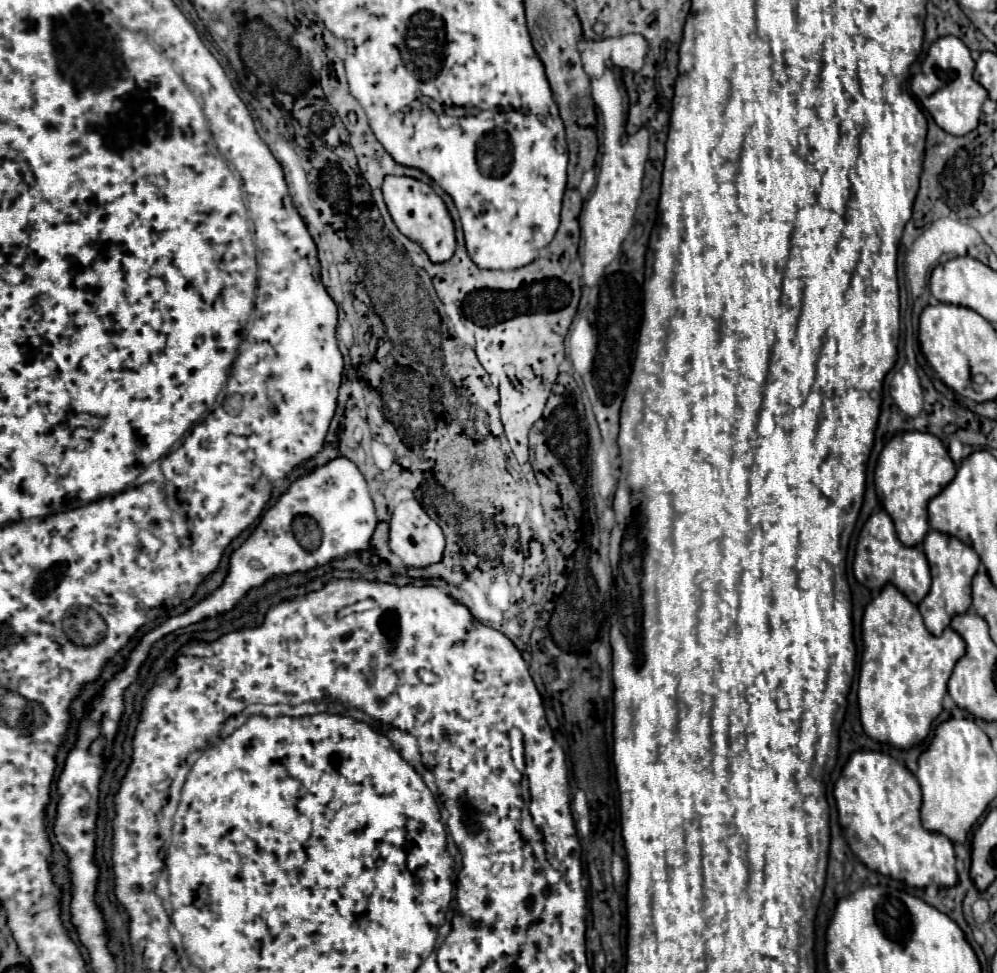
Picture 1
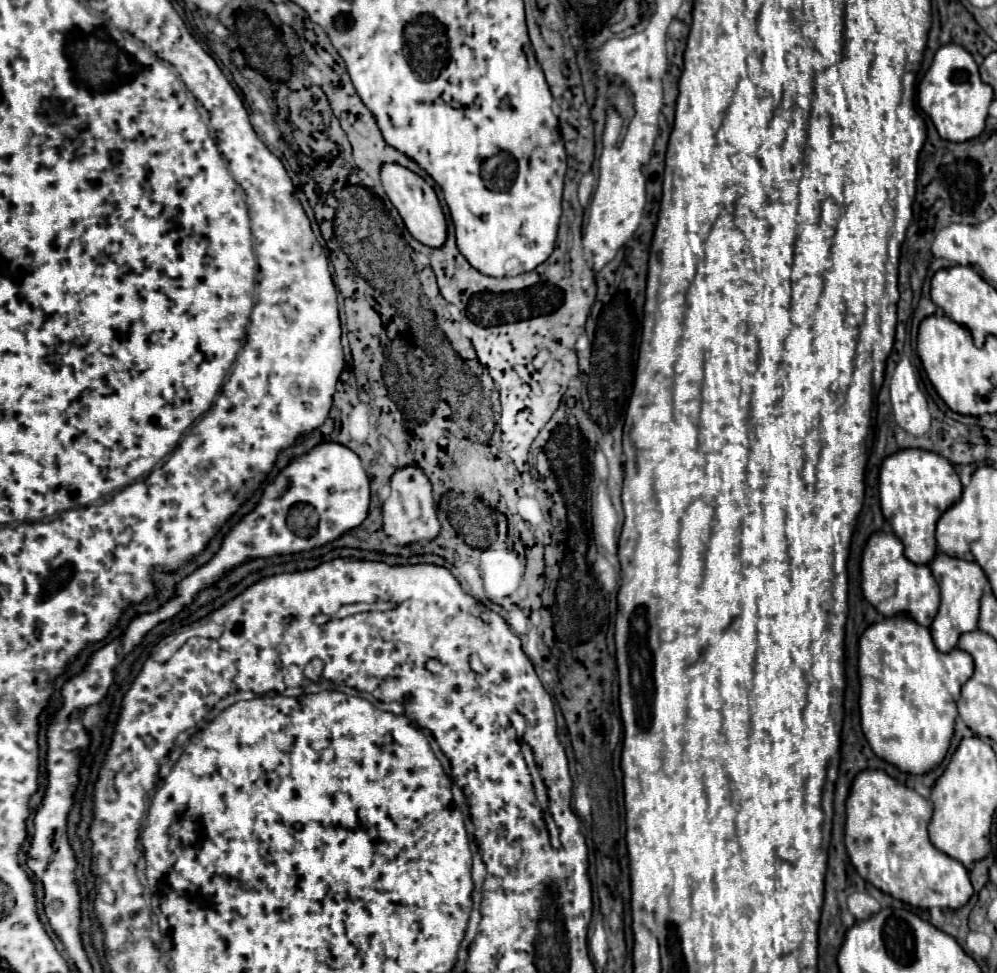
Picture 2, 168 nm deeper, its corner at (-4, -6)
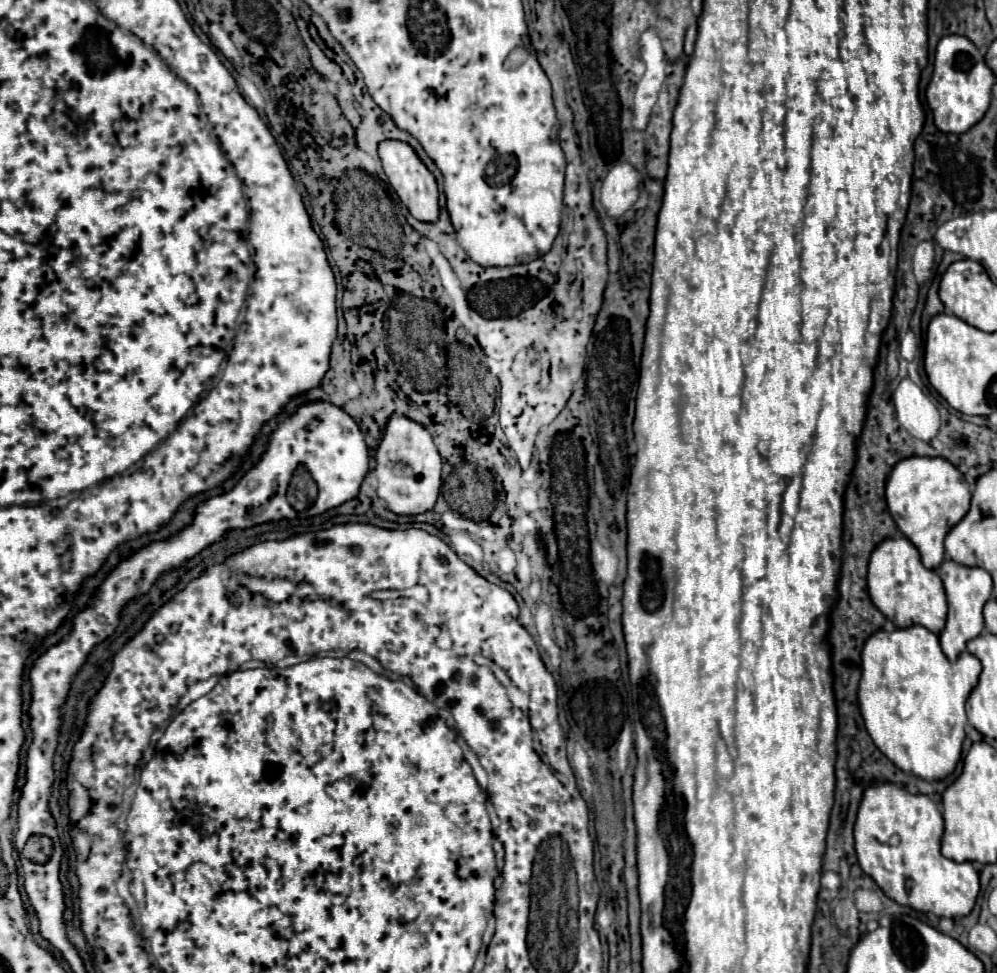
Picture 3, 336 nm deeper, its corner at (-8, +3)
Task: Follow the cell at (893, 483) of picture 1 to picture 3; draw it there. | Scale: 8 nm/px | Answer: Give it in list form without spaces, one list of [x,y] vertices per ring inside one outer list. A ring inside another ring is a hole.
[[[909,457],[899,461],[887,481],[887,505],[899,527],[899,531],[919,549],[923,565],[937,569],[945,559],[945,535],[957,525],[969,511],[971,491],[967,489],[965,477],[947,459]]]

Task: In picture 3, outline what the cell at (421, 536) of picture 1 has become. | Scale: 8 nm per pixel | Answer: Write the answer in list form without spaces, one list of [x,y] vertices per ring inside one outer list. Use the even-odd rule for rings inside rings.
[[[393,413],[375,449],[375,461],[373,473],[377,477],[377,495],[387,503],[387,509],[397,515],[417,515],[433,509],[441,489],[441,455],[431,433],[421,423]]]

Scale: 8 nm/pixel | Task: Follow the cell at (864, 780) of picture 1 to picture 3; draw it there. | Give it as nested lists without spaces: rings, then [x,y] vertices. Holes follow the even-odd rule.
[[[891,783],[871,785],[855,821],[855,849],[861,869],[899,905],[937,917],[965,917],[979,895],[979,873],[971,863],[955,863],[941,855],[943,817],[927,795],[911,795]]]

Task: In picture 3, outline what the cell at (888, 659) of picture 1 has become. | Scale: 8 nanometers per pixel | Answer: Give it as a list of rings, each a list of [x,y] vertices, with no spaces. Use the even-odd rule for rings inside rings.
[[[913,625],[901,631],[877,631],[873,633],[863,647],[863,675],[859,683],[859,709],[865,721],[865,727],[887,759],[905,773],[913,773],[925,781],[943,781],[947,779],[963,751],[965,741],[965,701],[977,679],[981,675],[979,659],[969,655],[967,651],[959,655],[955,663],[951,663],[939,645],[939,637],[921,625]]]

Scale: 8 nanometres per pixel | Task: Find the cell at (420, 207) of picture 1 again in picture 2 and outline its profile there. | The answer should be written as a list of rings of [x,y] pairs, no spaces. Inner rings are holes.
[[[385,164],[381,168],[381,182],[383,182],[383,188],[385,188],[391,204],[397,208],[407,230],[411,232],[411,236],[429,248],[441,248],[441,244],[445,244],[445,240],[447,240],[447,220],[445,220],[441,204],[437,200],[435,190],[421,176],[413,174],[411,170],[407,170],[399,164]]]

